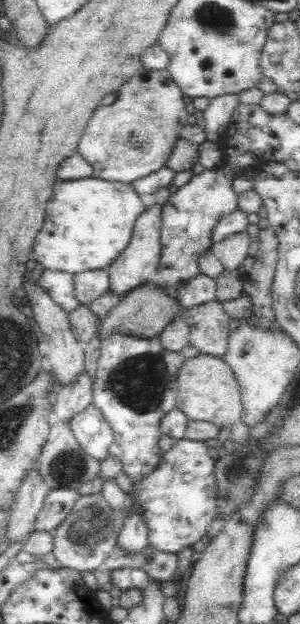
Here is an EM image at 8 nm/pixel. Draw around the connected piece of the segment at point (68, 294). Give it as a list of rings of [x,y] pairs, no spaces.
[[[44,269],[38,285],[66,312],[80,303],[74,289],[74,275],[68,272]]]

